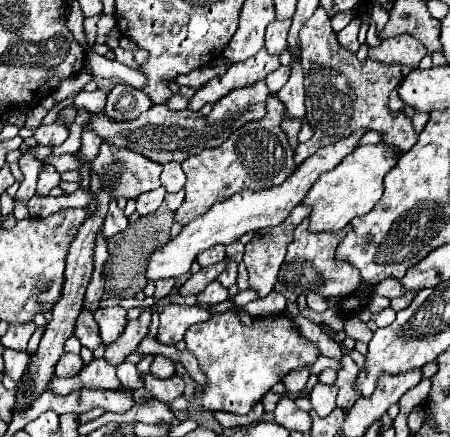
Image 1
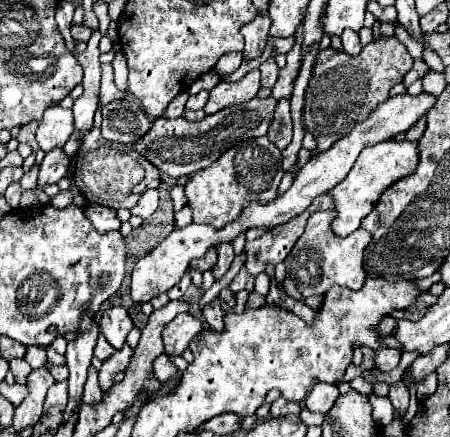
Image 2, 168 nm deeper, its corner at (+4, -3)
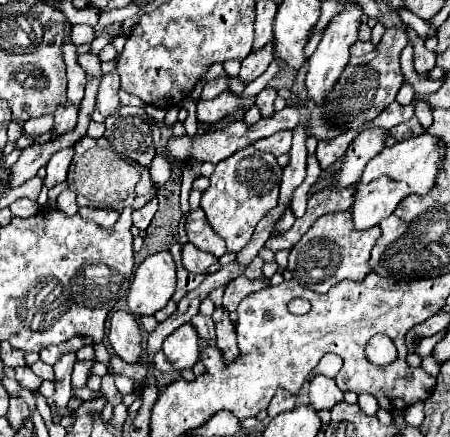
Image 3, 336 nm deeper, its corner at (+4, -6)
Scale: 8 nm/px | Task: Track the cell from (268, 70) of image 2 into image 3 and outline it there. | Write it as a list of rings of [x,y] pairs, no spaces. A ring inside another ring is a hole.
[[[265,87],[265,89],[257,95],[255,105],[259,107],[261,117],[273,115],[273,101],[275,101],[275,97],[277,97],[277,93],[275,93],[275,89],[271,89],[271,87]]]

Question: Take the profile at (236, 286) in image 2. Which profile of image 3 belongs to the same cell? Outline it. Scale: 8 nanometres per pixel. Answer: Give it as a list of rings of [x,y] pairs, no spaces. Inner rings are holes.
[[[257,255],[249,265],[247,265],[247,269],[245,269],[245,275],[249,277],[249,279],[261,279],[263,277],[263,271],[261,271],[261,267],[263,267],[263,259]]]

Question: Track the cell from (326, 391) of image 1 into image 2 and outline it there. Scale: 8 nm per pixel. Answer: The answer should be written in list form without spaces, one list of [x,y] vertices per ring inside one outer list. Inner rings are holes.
[[[315,384],[309,392],[309,396],[305,398],[305,406],[311,410],[311,412],[321,412],[321,414],[327,414],[333,406],[333,402],[337,400],[339,396],[339,390],[335,384]]]

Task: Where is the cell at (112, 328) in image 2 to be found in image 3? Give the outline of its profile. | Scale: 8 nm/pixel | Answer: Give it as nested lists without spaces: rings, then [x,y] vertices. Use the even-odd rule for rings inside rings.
[[[117,311],[111,317],[109,327],[109,343],[113,353],[123,359],[125,363],[139,363],[141,361],[141,331],[131,313]]]

